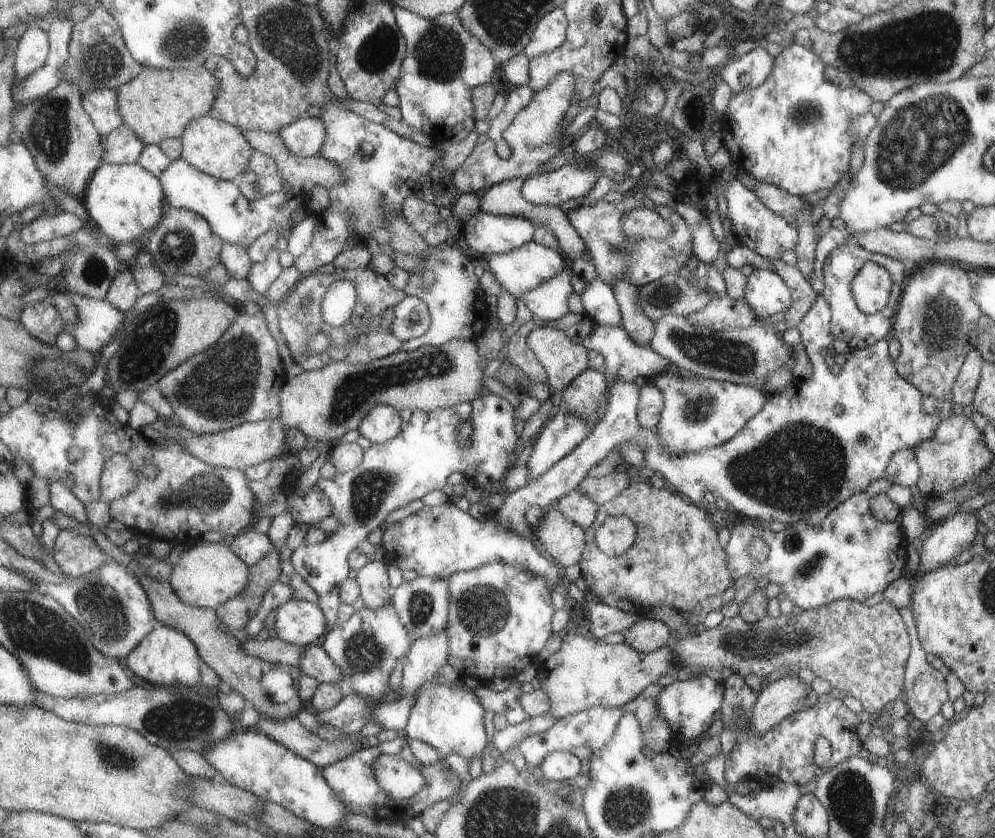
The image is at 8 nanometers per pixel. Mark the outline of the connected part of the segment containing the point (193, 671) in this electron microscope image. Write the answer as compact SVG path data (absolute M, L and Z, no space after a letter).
M157 622L154 629L146 636L135 650L126 658L126 666L137 677L154 684L173 686L175 682L195 687L199 682L201 656L195 643L183 631Z

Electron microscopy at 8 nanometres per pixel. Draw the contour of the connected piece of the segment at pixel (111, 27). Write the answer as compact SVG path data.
M100 4L88 17L74 25L70 42L70 57L65 67L64 81L80 88L82 94L97 89L115 89L126 85L143 72L144 66L133 58L119 23Z

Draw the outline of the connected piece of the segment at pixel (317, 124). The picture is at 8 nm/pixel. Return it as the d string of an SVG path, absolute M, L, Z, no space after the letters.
M303 116L289 126L284 126L279 134L293 154L312 157L321 153L328 130L320 118Z

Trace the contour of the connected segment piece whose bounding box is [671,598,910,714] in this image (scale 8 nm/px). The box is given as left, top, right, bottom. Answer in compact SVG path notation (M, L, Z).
M837 599L814 609L807 609L798 615L778 617L763 616L752 623L746 623L739 615L723 617L713 628L704 628L699 634L681 636L671 648L676 656L676 663L688 671L705 674L706 670L716 671L731 668L743 680L751 675L760 678L796 675L801 668L812 670L816 677L827 681L831 688L837 688L844 696L853 696L859 700L863 710L878 713L885 704L892 703L902 692L904 666L910 653L907 630L893 603L880 602L866 607L863 602L851 599Z

